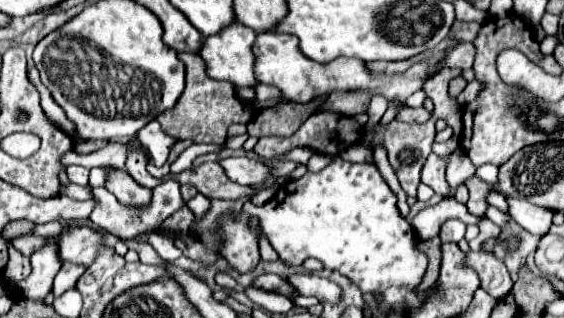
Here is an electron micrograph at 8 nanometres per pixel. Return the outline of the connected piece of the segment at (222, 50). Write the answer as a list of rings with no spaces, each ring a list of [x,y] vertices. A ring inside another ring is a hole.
[[[231,23],[225,29],[221,29],[215,35],[209,35],[203,39],[199,55],[205,61],[207,67],[207,75],[211,79],[223,79],[223,81],[231,81],[233,85],[243,85],[243,87],[253,87],[253,83],[257,83],[255,75],[253,75],[253,53],[251,47],[255,43],[255,31],[241,25],[241,23]]]

